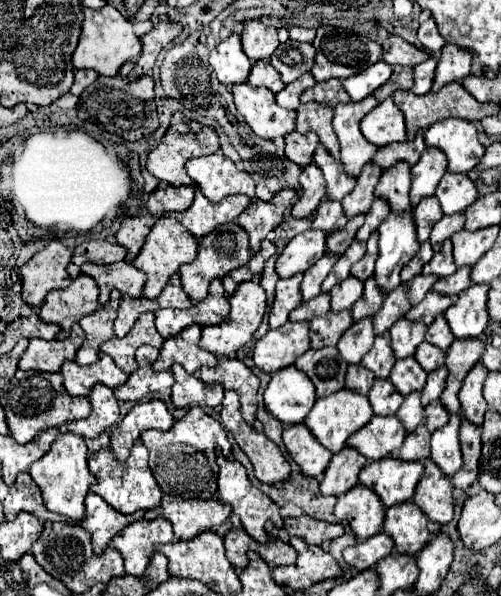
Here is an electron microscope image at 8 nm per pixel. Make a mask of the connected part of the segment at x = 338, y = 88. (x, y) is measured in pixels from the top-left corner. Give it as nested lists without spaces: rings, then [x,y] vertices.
[[[333,78],[329,82],[319,82],[315,88],[309,88],[301,94],[301,102],[319,102],[329,108],[335,108],[339,102],[349,102],[349,96],[343,90],[341,80]]]

